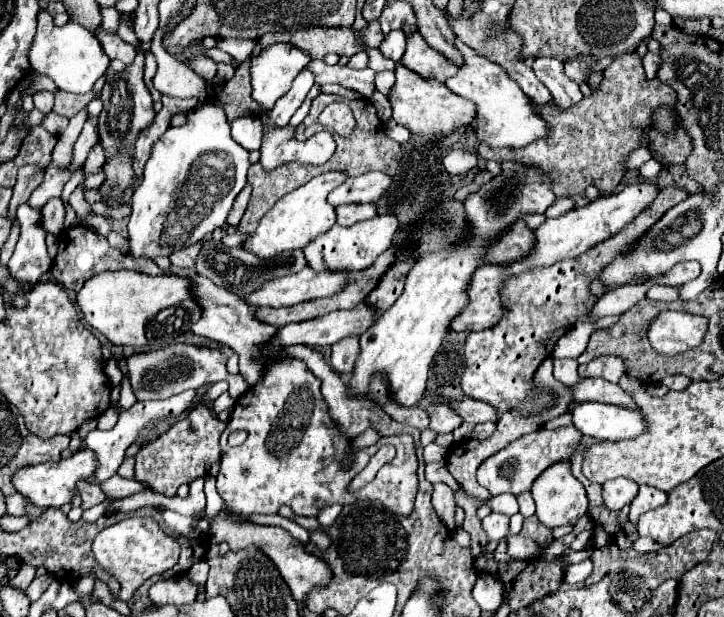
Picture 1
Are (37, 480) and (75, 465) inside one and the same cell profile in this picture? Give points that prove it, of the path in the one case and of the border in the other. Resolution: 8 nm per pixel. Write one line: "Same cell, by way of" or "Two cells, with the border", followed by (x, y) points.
Same cell, by way of (55, 479)

